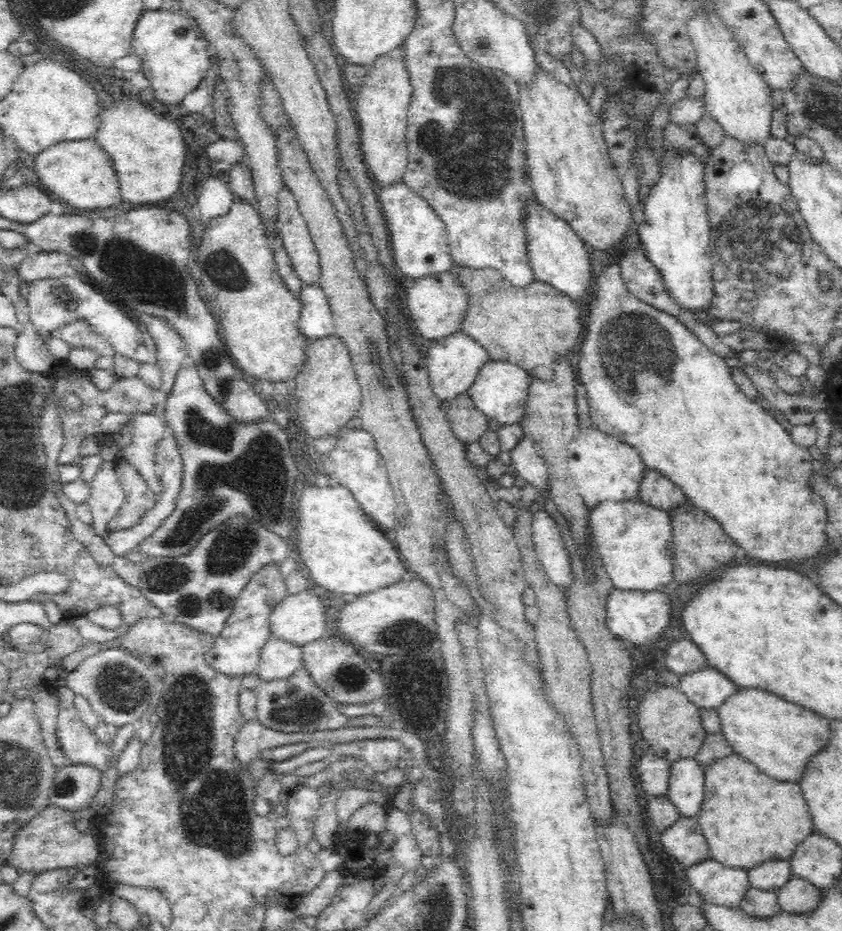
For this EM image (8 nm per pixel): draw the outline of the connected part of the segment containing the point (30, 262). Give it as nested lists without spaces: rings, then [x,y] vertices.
[[[38,252],[26,256],[18,266],[18,278],[26,282],[46,280],[46,278],[62,278],[62,276],[78,276],[78,272],[70,264],[70,254],[64,252]]]

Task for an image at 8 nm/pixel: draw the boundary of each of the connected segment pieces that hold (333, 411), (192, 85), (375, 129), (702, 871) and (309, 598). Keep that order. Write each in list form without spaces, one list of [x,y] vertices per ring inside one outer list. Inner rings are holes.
[[[336,336],[308,342],[306,356],[292,380],[296,382],[292,390],[294,402],[290,402],[294,404],[292,418],[296,418],[296,424],[300,430],[304,430],[306,438],[336,436],[336,432],[346,430],[350,422],[358,418],[362,396],[360,384],[350,362],[350,354]]]
[[[176,8],[146,10],[134,26],[132,52],[142,58],[142,72],[152,86],[148,92],[174,106],[182,104],[184,98],[198,88],[200,80],[212,64],[212,58],[206,54],[206,40],[200,36],[196,22],[186,18]]]
[[[402,44],[394,52],[376,58],[374,64],[366,68],[366,72],[368,74],[360,86],[360,92],[356,94],[358,100],[354,106],[356,118],[360,122],[358,128],[360,150],[364,152],[364,164],[370,184],[378,186],[380,190],[386,190],[392,188],[394,184],[400,184],[408,168],[406,126],[408,126],[408,104],[410,104],[412,84],[404,64]]]
[[[712,858],[690,864],[686,868],[686,876],[702,898],[730,908],[740,906],[740,900],[744,898],[748,886],[752,886],[746,868],[732,868]]]
[[[306,590],[296,596],[282,598],[266,616],[266,620],[268,620],[266,626],[268,626],[270,638],[282,640],[282,642],[298,646],[298,648],[304,648],[306,644],[314,644],[316,640],[324,638],[326,636],[326,608],[324,608],[324,604],[320,604],[322,600],[316,598],[316,594],[318,594],[316,590]]]

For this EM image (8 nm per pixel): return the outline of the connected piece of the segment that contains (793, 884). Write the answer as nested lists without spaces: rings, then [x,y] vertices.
[[[794,872],[788,876],[782,888],[776,888],[776,894],[784,912],[808,912],[820,902],[820,886]]]

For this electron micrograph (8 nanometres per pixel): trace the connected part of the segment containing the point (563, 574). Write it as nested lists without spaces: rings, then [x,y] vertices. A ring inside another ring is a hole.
[[[544,508],[540,512],[534,512],[532,538],[536,544],[538,560],[544,566],[550,580],[554,584],[566,588],[572,580],[570,558],[568,558],[568,552],[564,548],[564,538],[562,538],[560,526]]]

